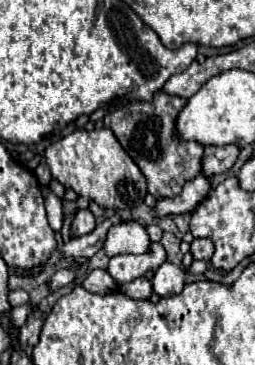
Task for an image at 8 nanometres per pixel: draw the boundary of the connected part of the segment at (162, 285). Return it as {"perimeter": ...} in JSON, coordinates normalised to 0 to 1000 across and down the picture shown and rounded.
{"perimeter":[[[647,718],[608,745],[608,756],[592,767],[592,784],[600,784],[600,800],[639,811],[639,816],[702,805],[725,784],[725,740],[710,729]]]}

